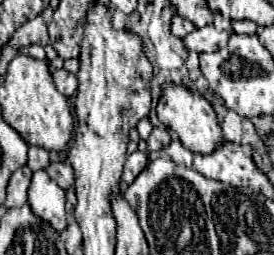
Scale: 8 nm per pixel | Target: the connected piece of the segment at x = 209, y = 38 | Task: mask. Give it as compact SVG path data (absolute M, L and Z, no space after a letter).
M213 24L203 26L193 30L189 36L183 38L183 46L187 50L195 50L195 52L215 52L221 50L227 44L229 32L219 32Z

